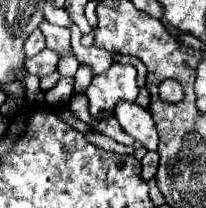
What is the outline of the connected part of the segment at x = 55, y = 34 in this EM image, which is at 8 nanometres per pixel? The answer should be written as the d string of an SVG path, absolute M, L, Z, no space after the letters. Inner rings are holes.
M41 22L41 32L47 38L47 48L57 52L59 58L71 54L71 46L69 46L69 28L63 26L53 26L49 22Z

